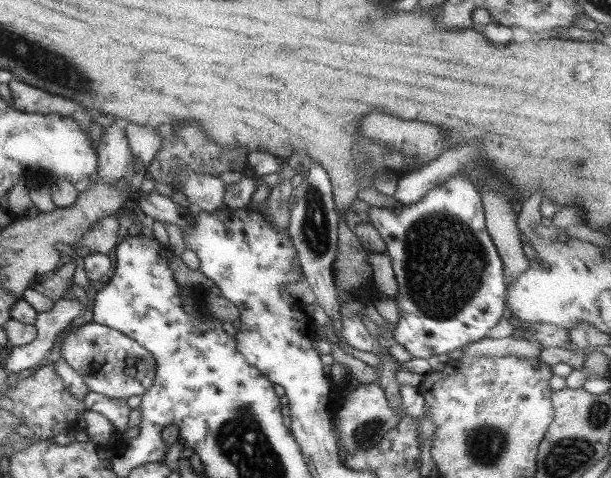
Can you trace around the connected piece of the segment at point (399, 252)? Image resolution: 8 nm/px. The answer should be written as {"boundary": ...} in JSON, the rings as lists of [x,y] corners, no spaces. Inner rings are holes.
{"boundary":[[[458,171],[441,185],[436,185],[433,189],[429,190],[417,203],[402,205],[393,208],[391,211],[371,206],[367,211],[368,222],[377,229],[381,239],[384,240],[386,249],[384,253],[391,260],[391,268],[394,273],[395,283],[397,283],[397,298],[394,300],[399,310],[399,319],[395,325],[395,329],[393,329],[393,340],[401,345],[412,358],[429,359],[433,355],[451,353],[452,351],[457,351],[457,349],[461,350],[465,345],[479,342],[482,338],[488,337],[490,329],[497,325],[497,322],[503,315],[507,291],[506,279],[503,275],[503,263],[498,257],[498,251],[484,226],[484,211],[480,200],[480,193],[475,190],[475,186],[469,181],[471,180],[468,180],[462,171]]]}

